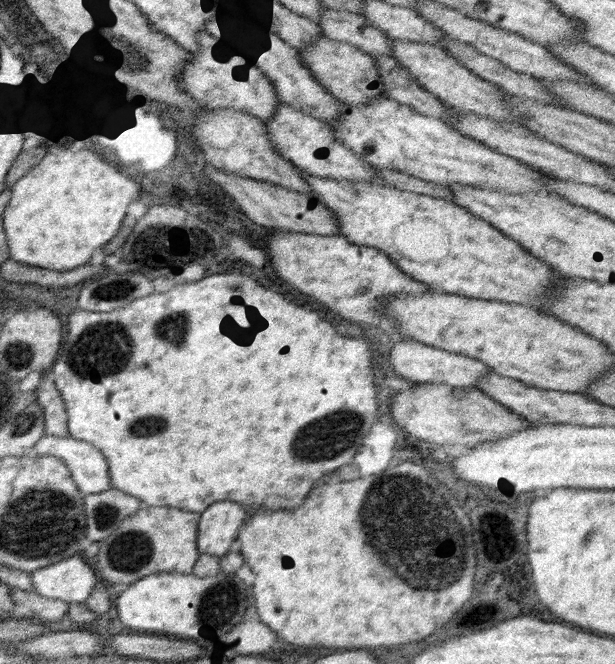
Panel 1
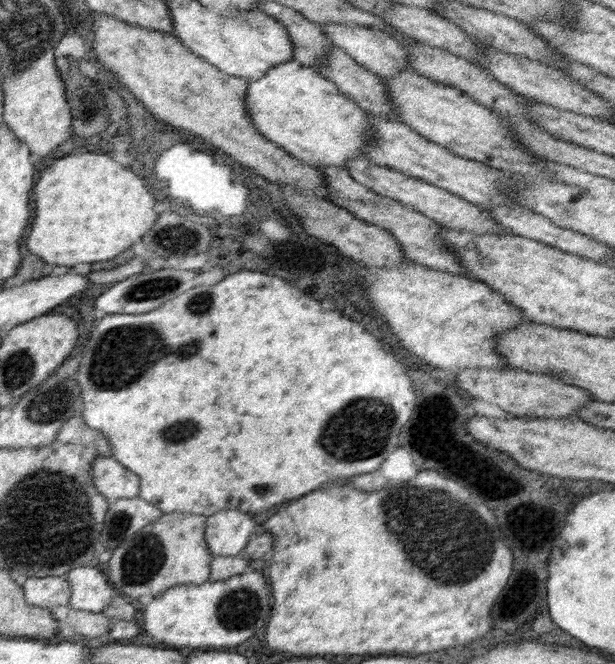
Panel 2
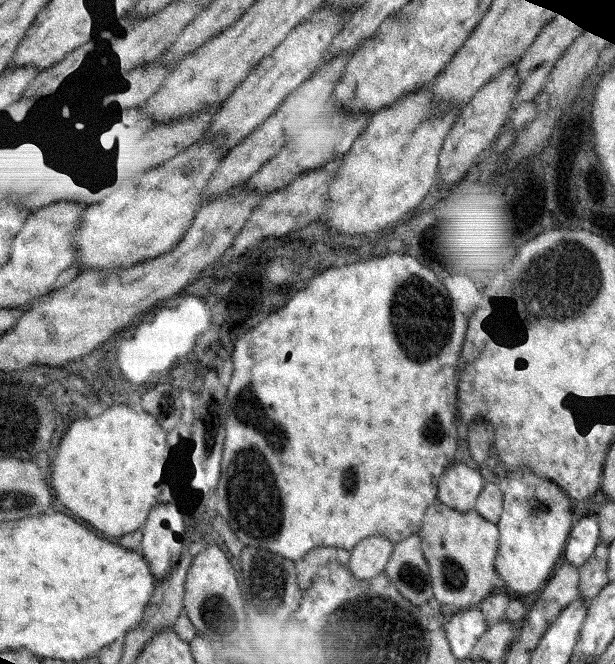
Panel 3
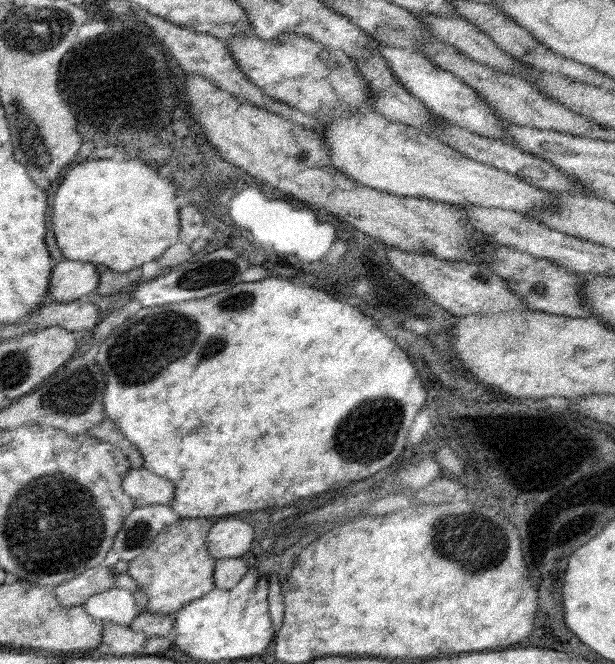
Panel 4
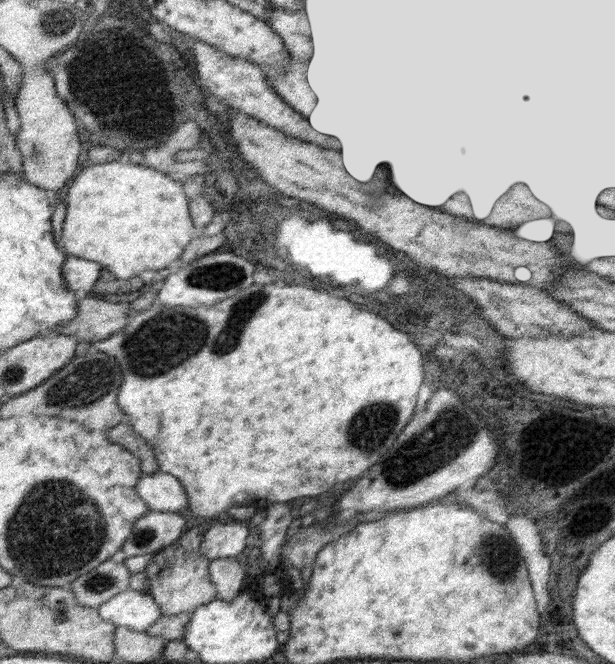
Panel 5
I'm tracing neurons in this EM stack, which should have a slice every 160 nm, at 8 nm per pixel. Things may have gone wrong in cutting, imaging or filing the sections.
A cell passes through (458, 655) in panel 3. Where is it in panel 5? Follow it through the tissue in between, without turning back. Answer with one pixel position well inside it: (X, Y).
(134, 610)

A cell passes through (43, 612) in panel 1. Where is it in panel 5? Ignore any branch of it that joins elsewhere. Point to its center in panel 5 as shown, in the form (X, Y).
(132, 647)

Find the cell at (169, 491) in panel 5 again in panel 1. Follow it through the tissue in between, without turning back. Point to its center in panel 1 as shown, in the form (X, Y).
(89, 468)

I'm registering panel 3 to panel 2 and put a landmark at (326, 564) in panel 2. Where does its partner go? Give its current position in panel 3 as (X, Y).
(526, 412)

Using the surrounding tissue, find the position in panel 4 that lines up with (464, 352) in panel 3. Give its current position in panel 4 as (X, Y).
(355, 482)

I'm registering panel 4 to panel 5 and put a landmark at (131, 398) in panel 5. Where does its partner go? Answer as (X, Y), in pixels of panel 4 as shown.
(131, 398)

